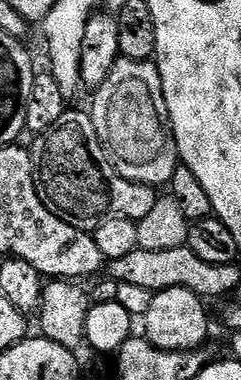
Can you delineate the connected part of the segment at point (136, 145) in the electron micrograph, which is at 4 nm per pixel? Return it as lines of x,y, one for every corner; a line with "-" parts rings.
119,58
104,85
97,87
93,95
94,104
89,104
88,110
96,125
96,137
116,173
155,189
169,185
180,160
157,62

